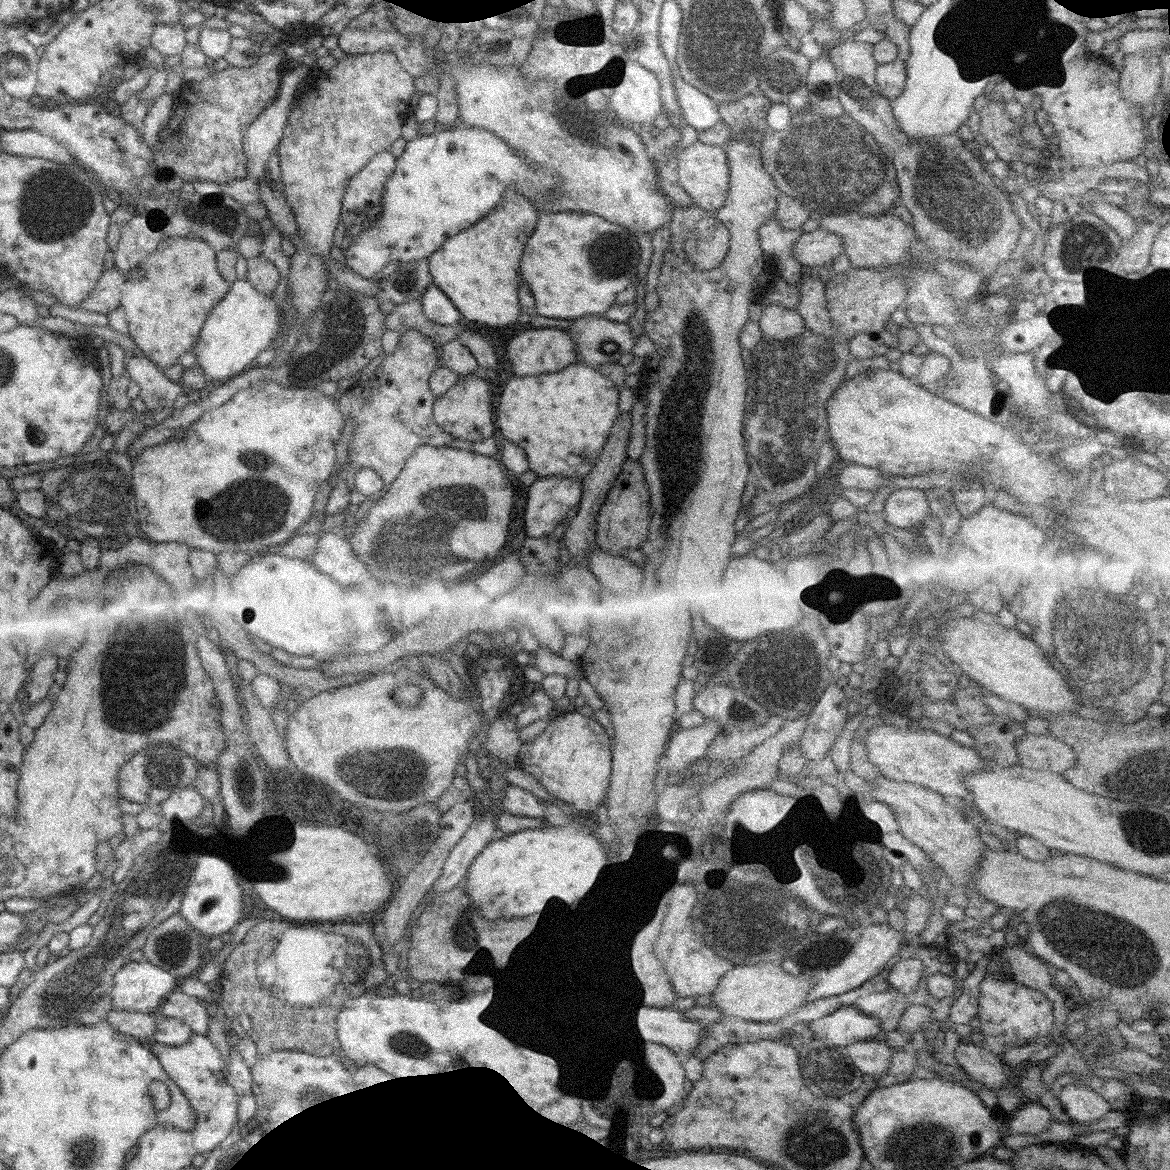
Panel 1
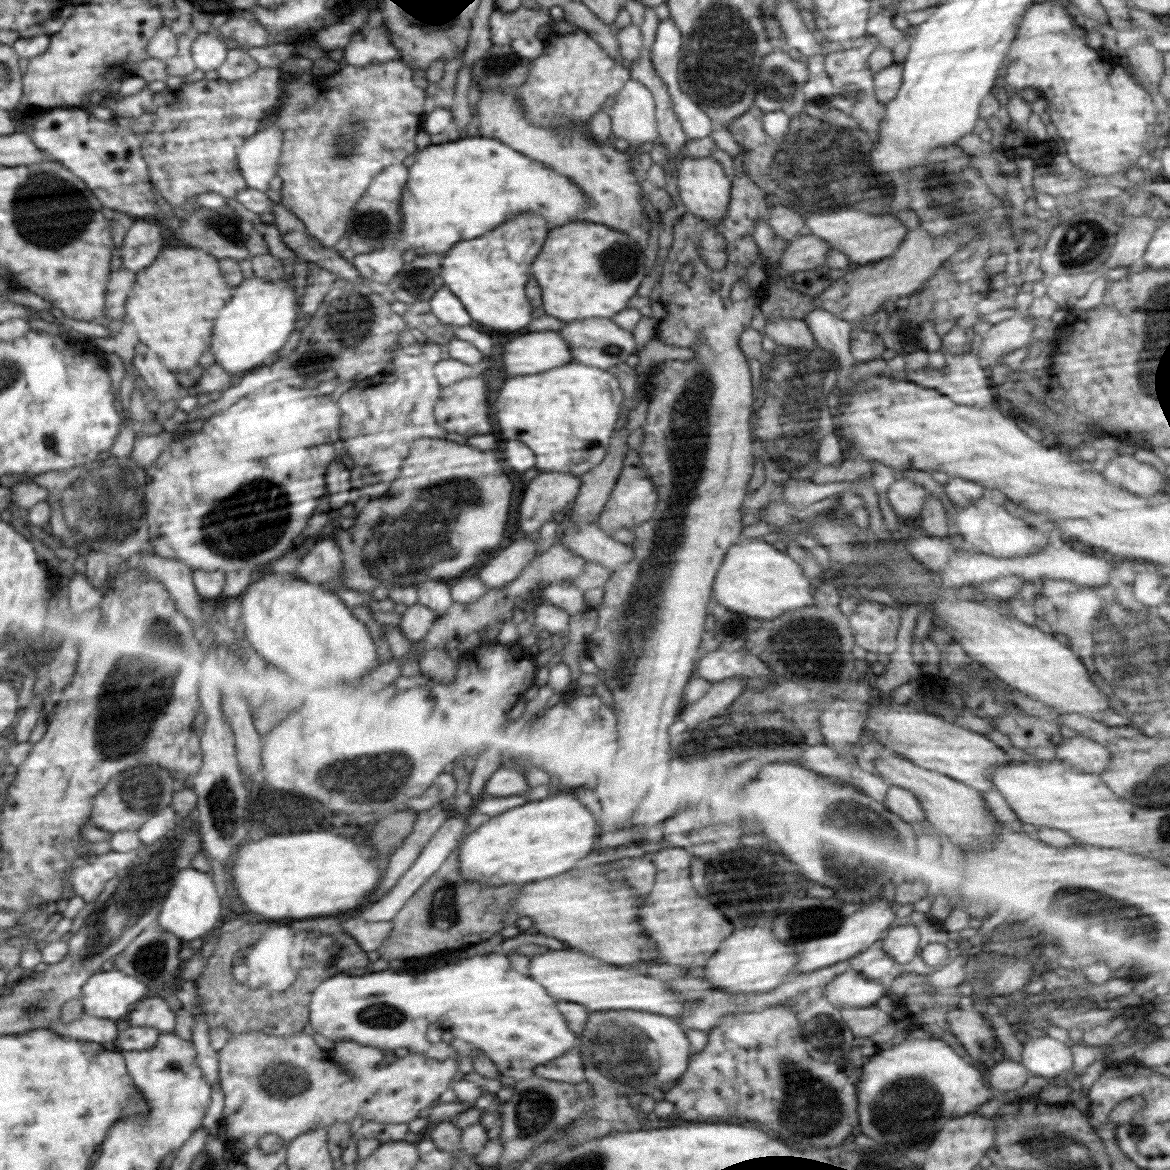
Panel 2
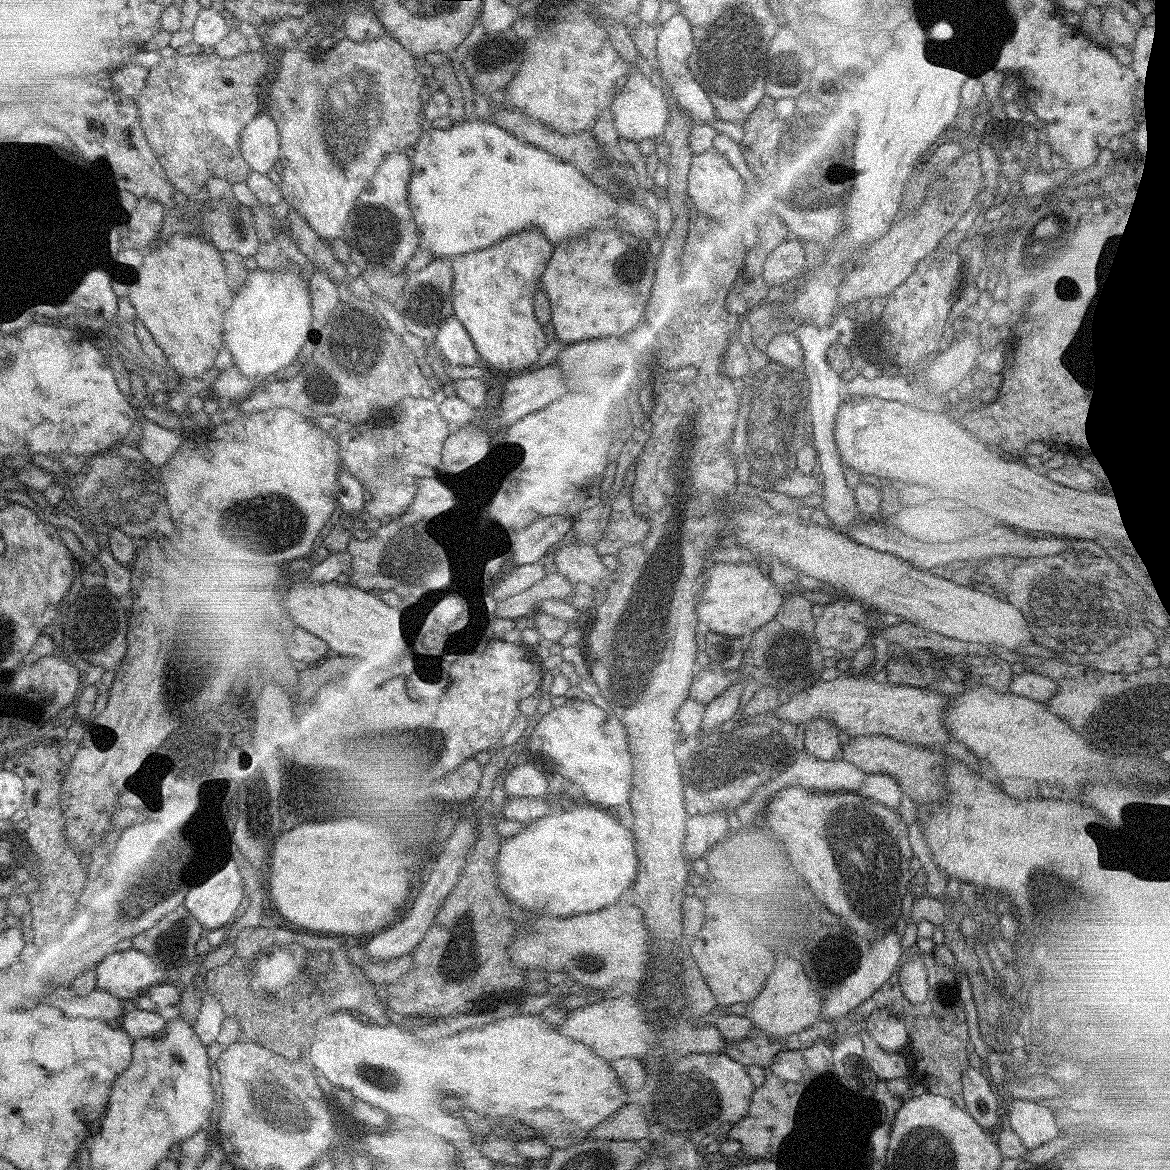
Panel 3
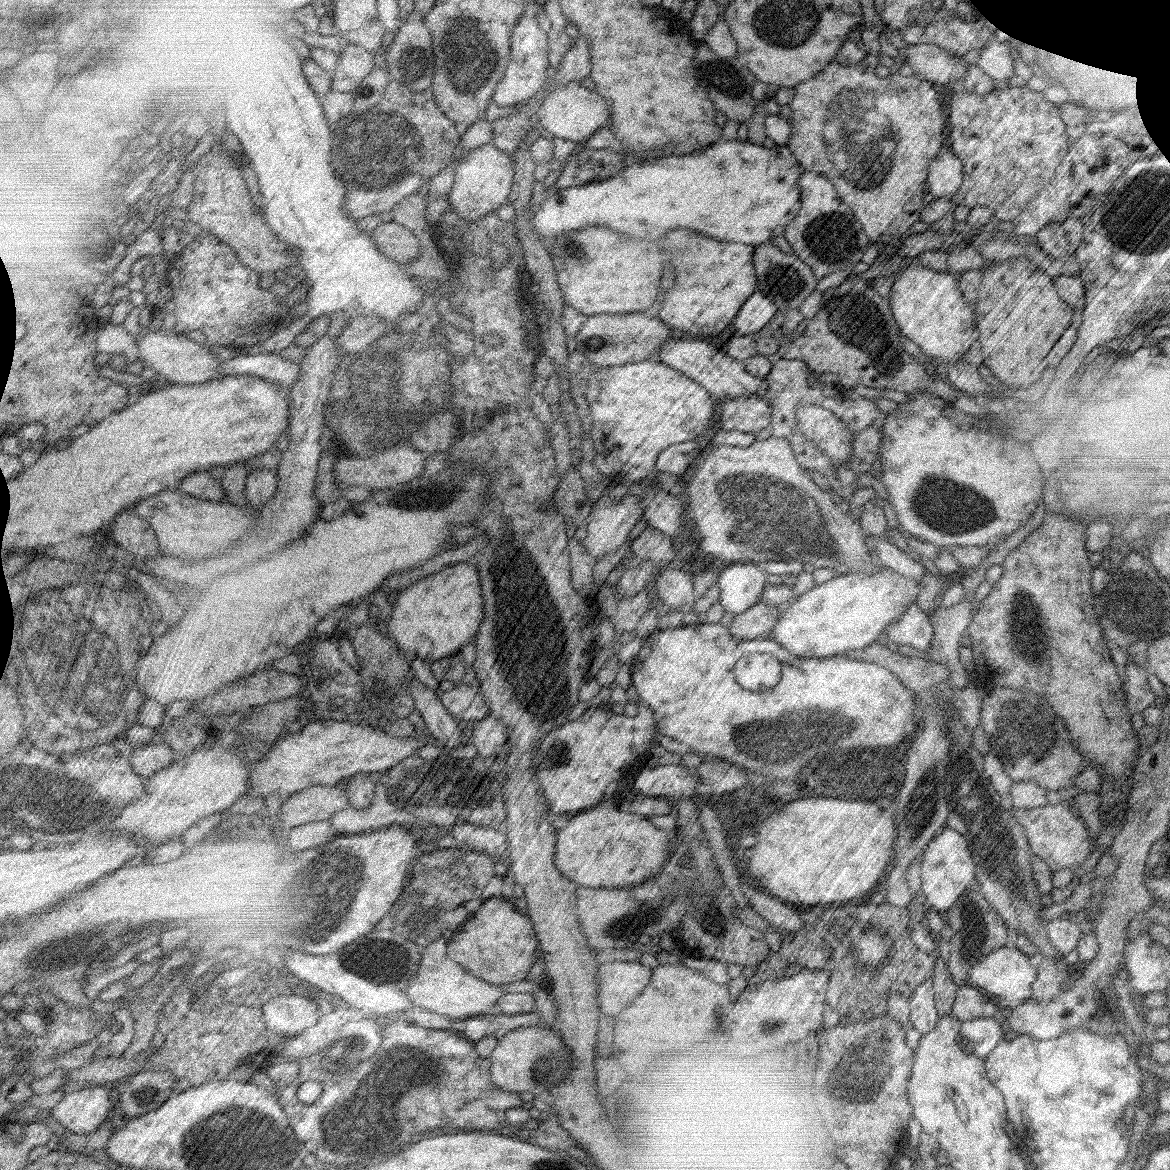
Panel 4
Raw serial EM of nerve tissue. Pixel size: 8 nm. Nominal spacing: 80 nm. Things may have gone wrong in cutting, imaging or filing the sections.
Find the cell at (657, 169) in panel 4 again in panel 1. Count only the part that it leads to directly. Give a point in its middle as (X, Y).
(445, 182)

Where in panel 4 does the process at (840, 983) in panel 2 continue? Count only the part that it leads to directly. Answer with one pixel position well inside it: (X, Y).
(295, 1014)

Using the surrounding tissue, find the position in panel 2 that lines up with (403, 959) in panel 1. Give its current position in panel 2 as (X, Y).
(379, 941)

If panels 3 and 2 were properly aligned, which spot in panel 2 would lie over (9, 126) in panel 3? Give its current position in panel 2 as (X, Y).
(6, 154)

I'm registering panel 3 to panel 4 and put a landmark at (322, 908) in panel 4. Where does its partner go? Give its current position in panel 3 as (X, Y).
(868, 885)

